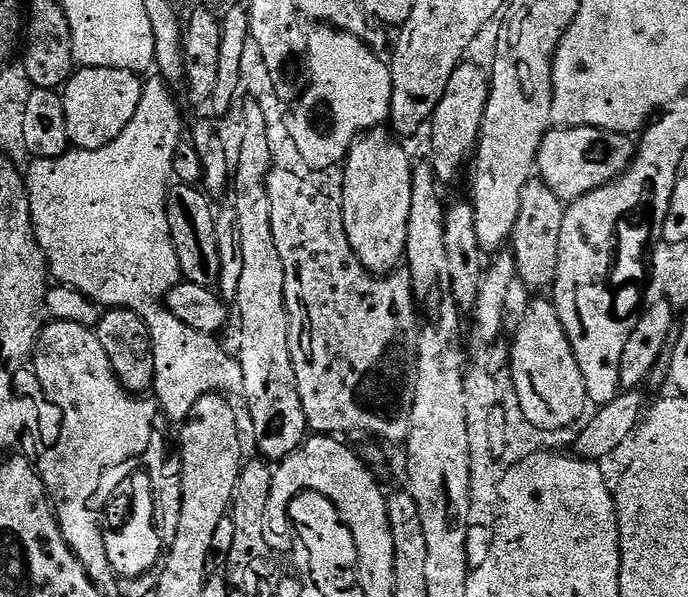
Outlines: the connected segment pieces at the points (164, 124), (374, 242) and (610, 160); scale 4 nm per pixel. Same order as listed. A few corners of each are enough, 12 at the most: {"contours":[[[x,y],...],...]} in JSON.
{"contours":[[[144,80],[98,150],[26,168],[51,279],[150,330],[159,411],[244,391],[174,318],[180,108]],[[391,131],[348,152],[344,229],[373,274],[406,256],[413,161]],[[553,127],[536,172],[571,202],[619,178],[637,141]]]}

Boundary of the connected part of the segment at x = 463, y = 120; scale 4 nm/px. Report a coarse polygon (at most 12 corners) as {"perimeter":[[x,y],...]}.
{"perimeter":[[461,62],[430,121],[441,185],[480,142],[490,76]]}

